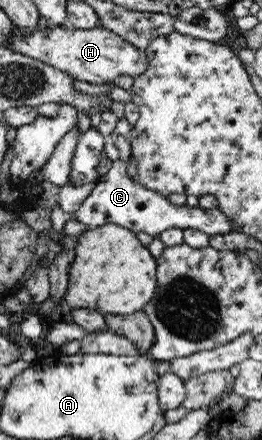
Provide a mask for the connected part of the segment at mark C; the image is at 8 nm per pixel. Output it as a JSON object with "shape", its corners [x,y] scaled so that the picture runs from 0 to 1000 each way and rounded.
{"shape":[[[462,361],[427,368],[427,382],[378,402],[363,425],[321,452],[302,475],[275,484],[244,482],[229,468],[206,468],[191,493],[210,525],[237,527],[237,518],[263,511],[279,498],[332,511],[336,520],[405,509],[454,511],[511,530],[565,530],[584,539],[607,536],[637,520],[744,520],[771,530],[824,534],[878,525],[878,500],[832,473],[779,475],[752,468],[668,466],[603,436],[565,432],[534,416],[527,402],[496,402],[485,393],[481,368]]]}

